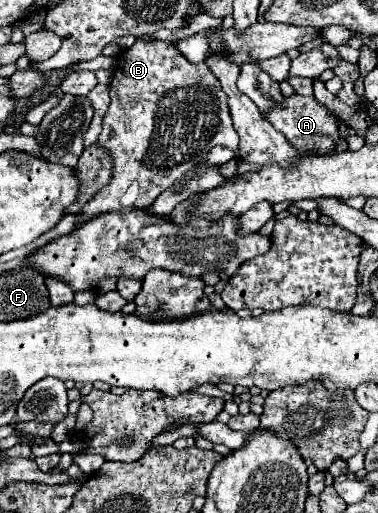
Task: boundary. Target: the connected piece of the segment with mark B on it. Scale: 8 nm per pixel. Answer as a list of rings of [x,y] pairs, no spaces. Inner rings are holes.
[[[141,36],[131,48],[123,50],[113,72],[109,98],[111,104],[103,116],[103,130],[97,144],[107,148],[115,160],[113,178],[87,202],[79,222],[99,212],[151,206],[165,188],[203,164],[203,158],[215,146],[235,152],[235,176],[255,170],[253,164],[239,160],[239,136],[231,124],[229,100],[217,76],[207,64],[187,62],[173,42]]]

